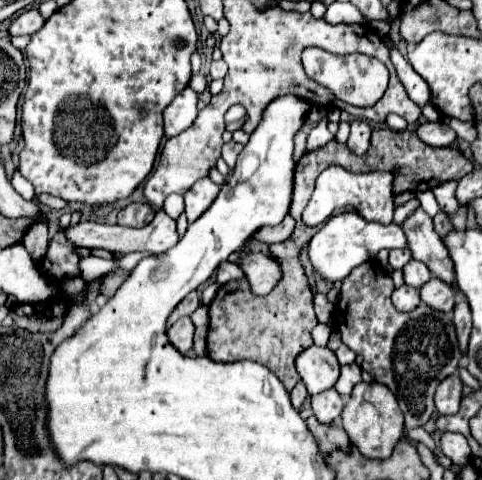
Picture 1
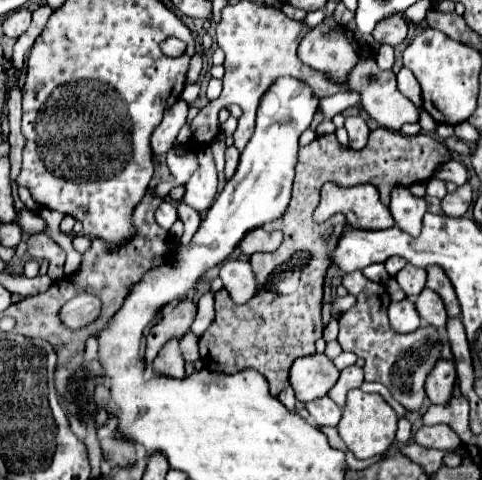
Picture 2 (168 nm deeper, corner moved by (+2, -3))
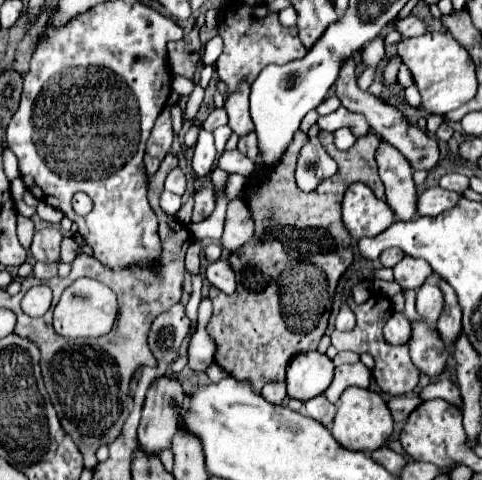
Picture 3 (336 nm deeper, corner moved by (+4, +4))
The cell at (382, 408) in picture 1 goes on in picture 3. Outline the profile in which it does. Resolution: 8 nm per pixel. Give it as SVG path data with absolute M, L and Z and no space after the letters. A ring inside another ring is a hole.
M351 386L341 394L335 424L333 424L333 430L331 430L333 438L341 446L345 446L349 450L373 452L373 450L381 448L389 440L391 432L393 432L393 418L391 418L389 406L377 392L373 392L369 388Z

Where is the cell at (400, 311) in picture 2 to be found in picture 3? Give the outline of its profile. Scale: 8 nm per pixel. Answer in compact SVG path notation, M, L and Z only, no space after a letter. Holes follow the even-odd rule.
M393 312L383 328L383 336L389 344L403 344L411 336L411 320L403 312Z

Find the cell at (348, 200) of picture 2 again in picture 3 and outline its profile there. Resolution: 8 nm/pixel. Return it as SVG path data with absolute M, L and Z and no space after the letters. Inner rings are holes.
M355 182L347 188L343 198L343 222L355 240L359 236L377 236L387 230L393 220L395 214L391 208L379 200L367 184Z

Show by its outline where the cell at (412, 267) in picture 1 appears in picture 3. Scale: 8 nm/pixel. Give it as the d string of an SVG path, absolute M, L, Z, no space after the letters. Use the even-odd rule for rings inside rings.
M405 256L395 268L395 280L399 282L401 288L411 288L411 290L417 290L425 280L427 276L431 276L431 266L421 260L421 258L409 258Z

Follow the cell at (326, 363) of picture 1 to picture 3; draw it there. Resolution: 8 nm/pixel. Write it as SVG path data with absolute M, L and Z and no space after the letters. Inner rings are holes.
M321 352L297 356L287 368L287 394L295 400L309 400L323 394L333 380L333 362Z

